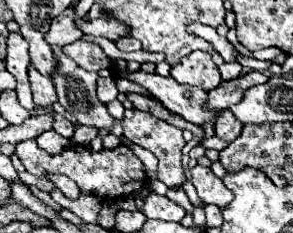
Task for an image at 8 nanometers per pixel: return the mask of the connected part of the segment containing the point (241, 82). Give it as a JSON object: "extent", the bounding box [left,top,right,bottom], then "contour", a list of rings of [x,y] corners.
{"extent":[205,71,269,113],"contour":[[[251,71],[251,73],[247,73],[247,75],[241,75],[241,77],[233,79],[233,81],[225,81],[225,83],[221,83],[217,89],[209,91],[209,97],[207,97],[205,107],[207,107],[209,111],[215,111],[215,113],[217,113],[217,111],[225,111],[225,109],[229,109],[231,105],[239,103],[241,97],[243,97],[243,93],[245,93],[249,87],[267,83],[267,79],[269,79],[269,75]]]}

